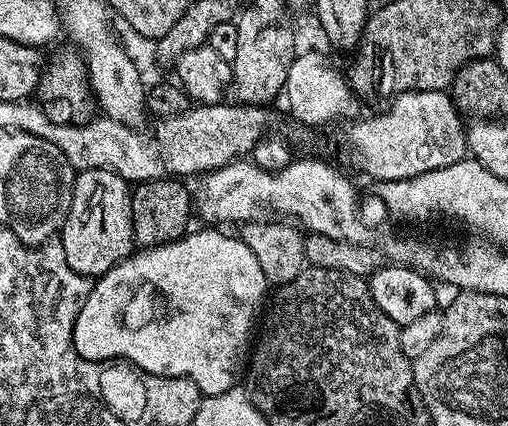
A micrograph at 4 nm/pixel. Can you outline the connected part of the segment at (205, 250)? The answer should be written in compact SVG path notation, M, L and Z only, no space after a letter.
M202 227L199 233L187 232L186 236L178 238L177 241L170 241L167 245L153 245L150 249L135 251L125 257L118 265L97 278L90 286L90 293L86 301L80 307L78 318L74 321L74 349L84 359L89 361L113 361L125 359L131 365L140 367L152 375L161 377L190 377L196 383L196 387L202 392L203 397L220 395L224 391L235 388L239 384L238 372L245 370L248 365L248 358L252 353L252 337L250 332L254 329L254 320L259 320L260 310L263 308L262 296L268 293L268 282L264 271L260 271L260 263L256 255L252 255L252 247L248 247L242 241L241 236L229 237L226 233L217 233L217 228Z

